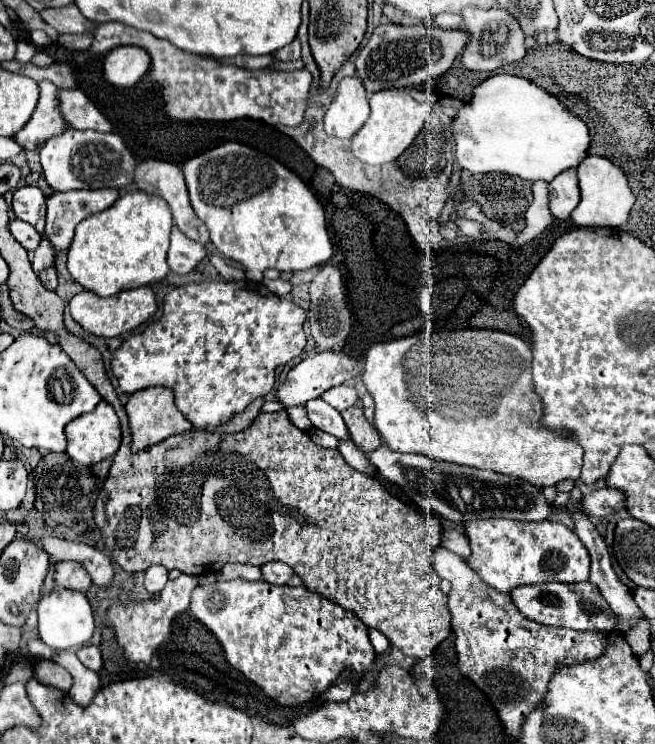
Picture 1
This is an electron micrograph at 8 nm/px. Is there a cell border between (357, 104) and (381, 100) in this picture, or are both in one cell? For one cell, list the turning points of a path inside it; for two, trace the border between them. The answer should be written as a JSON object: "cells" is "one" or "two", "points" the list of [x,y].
{"cells":"two","points":[[349,140],[360,130],[360,127],[362,127],[362,125],[366,123],[368,117],[370,116],[371,109],[369,106],[368,95]]}

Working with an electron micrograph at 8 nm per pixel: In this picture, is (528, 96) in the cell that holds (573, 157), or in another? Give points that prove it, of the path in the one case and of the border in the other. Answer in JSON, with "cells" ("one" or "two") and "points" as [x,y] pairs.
{"cells":"one","points":[[552,126]]}

